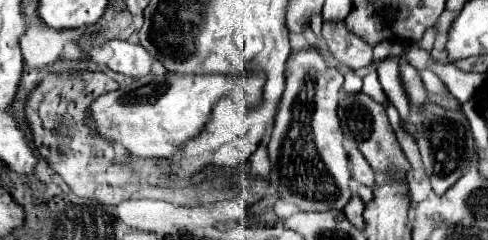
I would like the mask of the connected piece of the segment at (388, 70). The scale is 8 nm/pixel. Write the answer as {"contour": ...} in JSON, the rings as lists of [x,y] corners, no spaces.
{"contour":[[[387,56],[387,58],[375,60],[373,64],[377,66],[379,82],[381,82],[385,94],[399,110],[401,124],[405,124],[405,118],[409,116],[409,102],[407,102],[407,96],[401,86],[401,78],[399,78],[399,56]]]}

